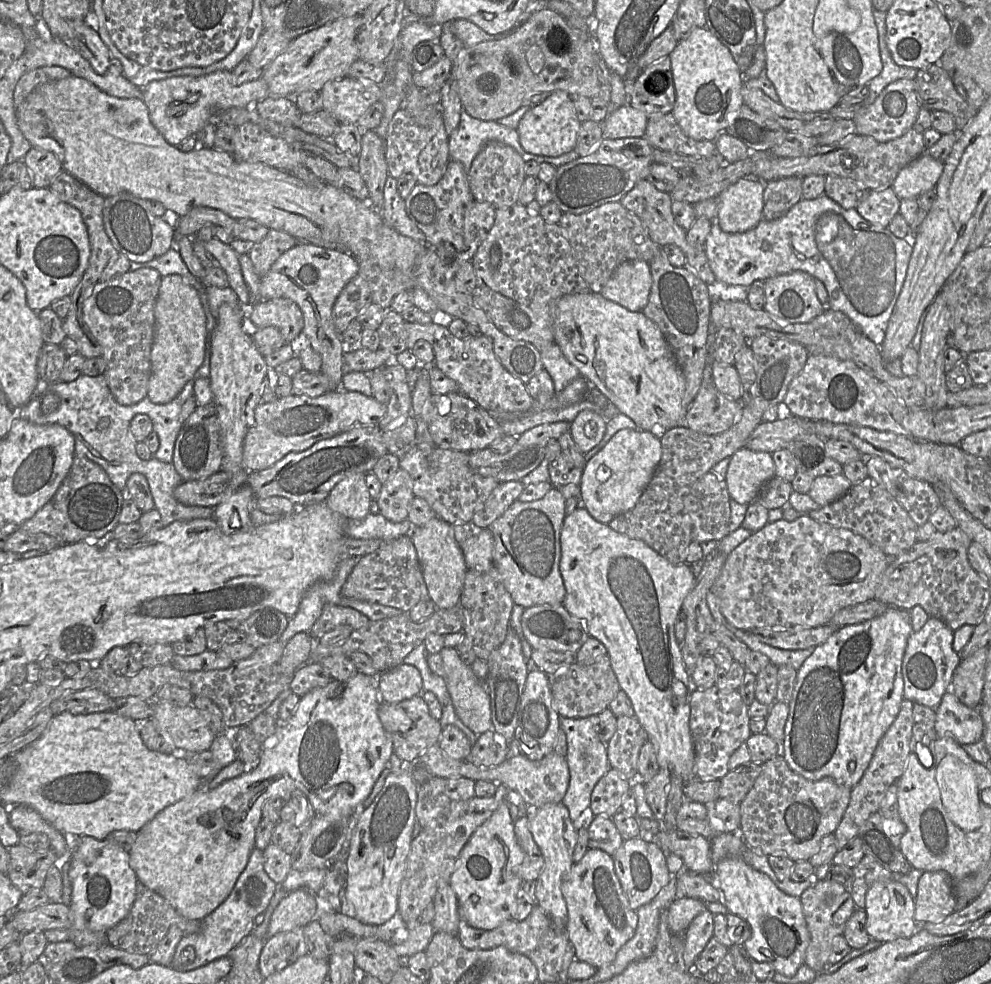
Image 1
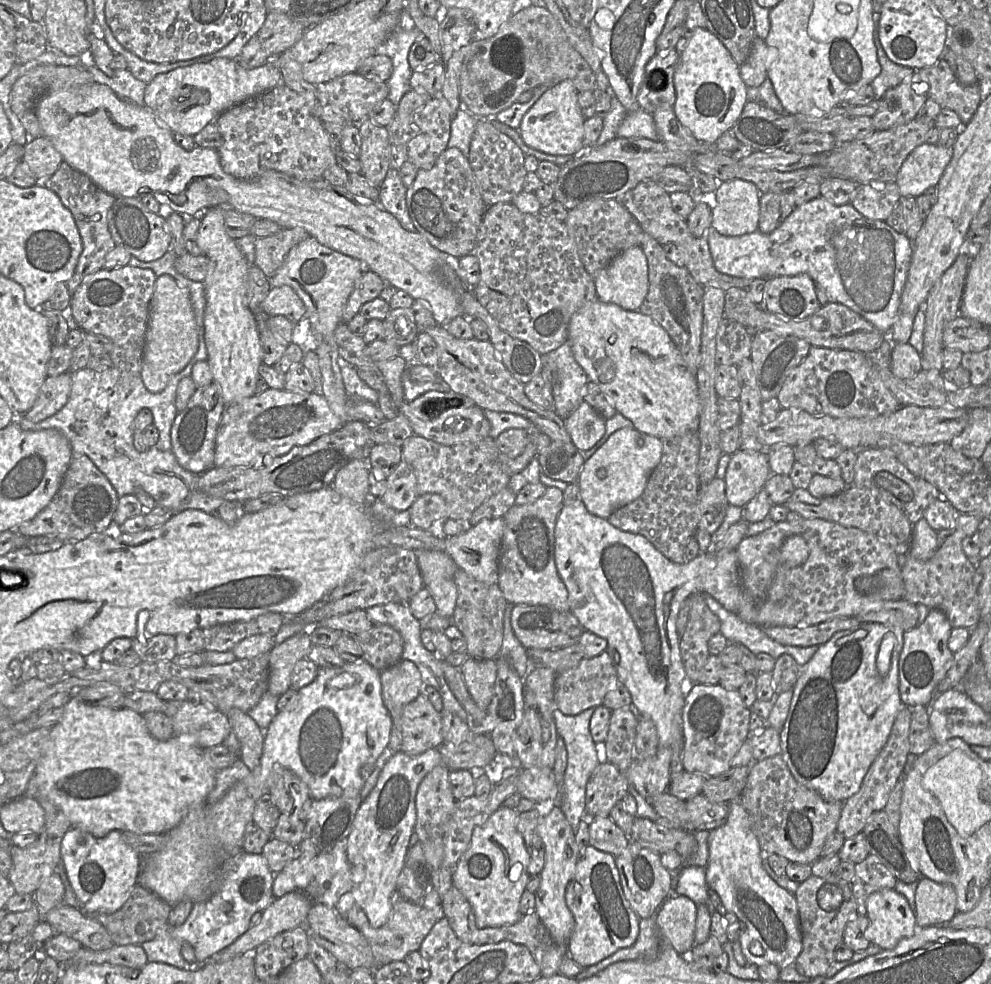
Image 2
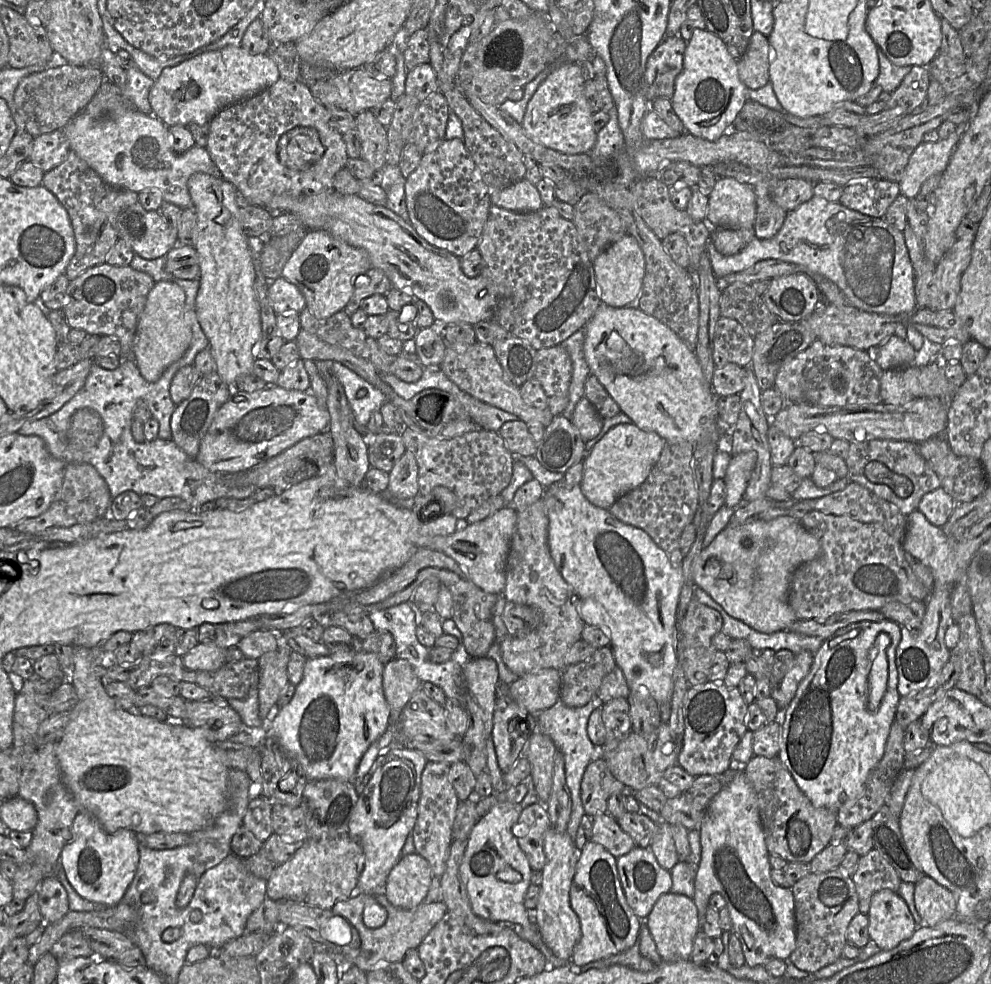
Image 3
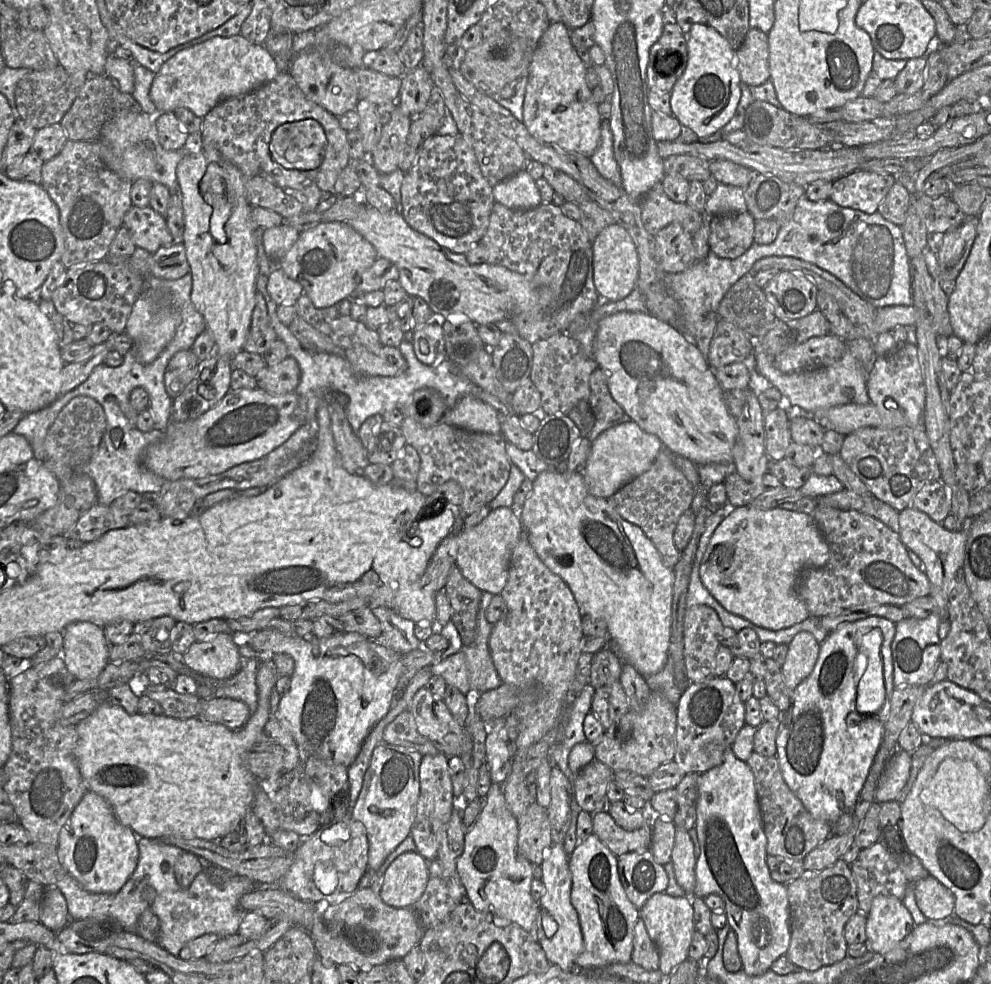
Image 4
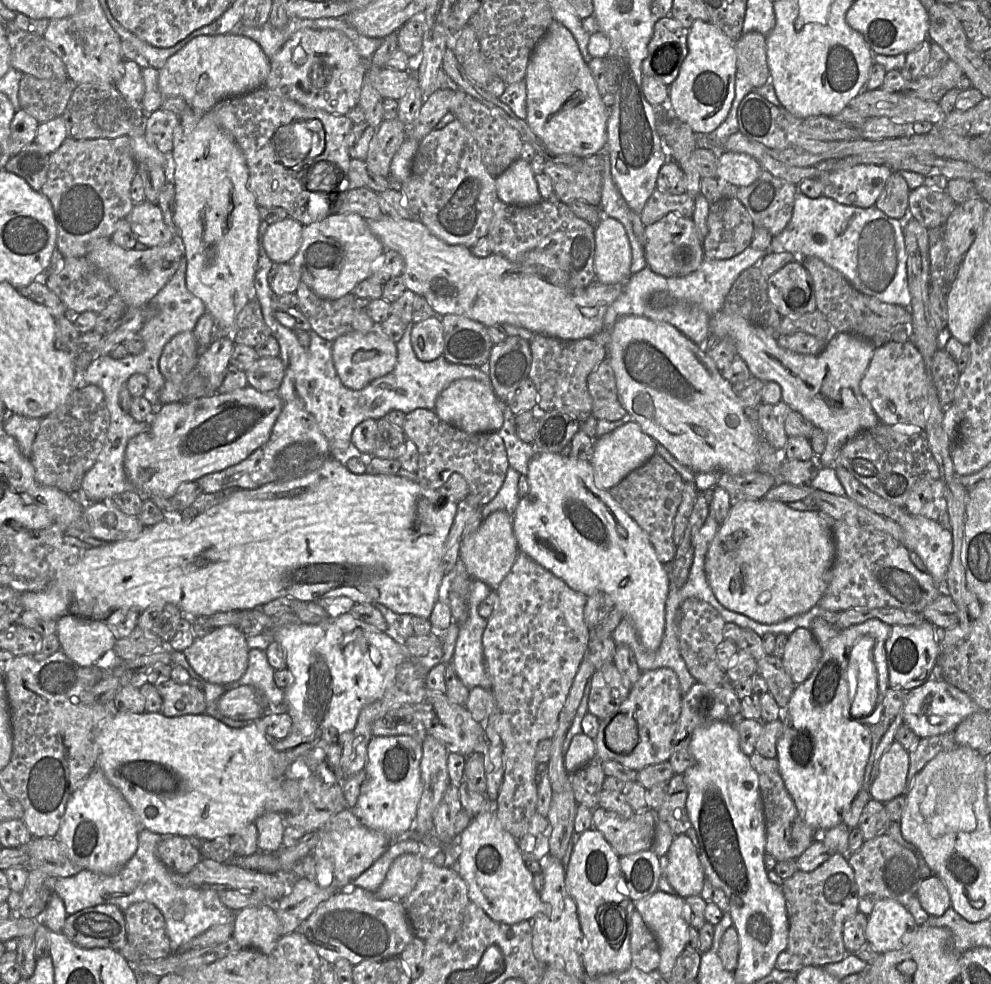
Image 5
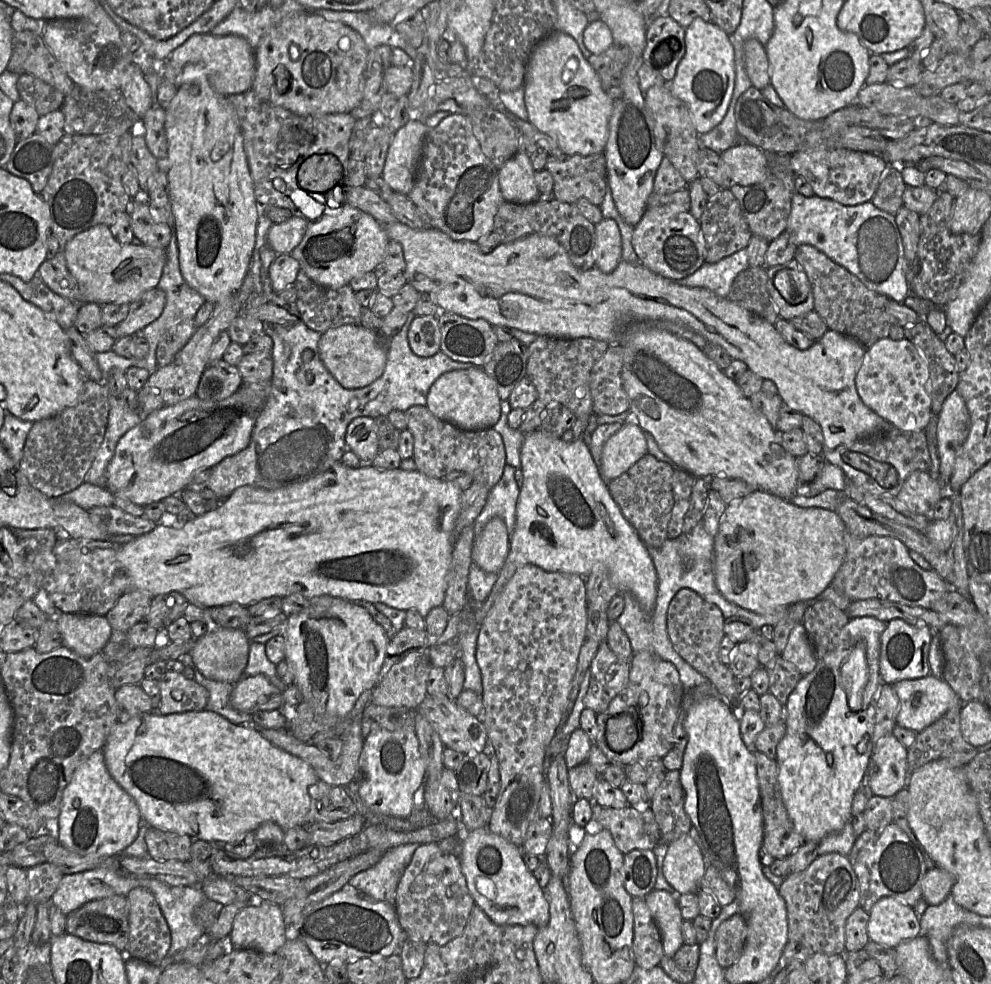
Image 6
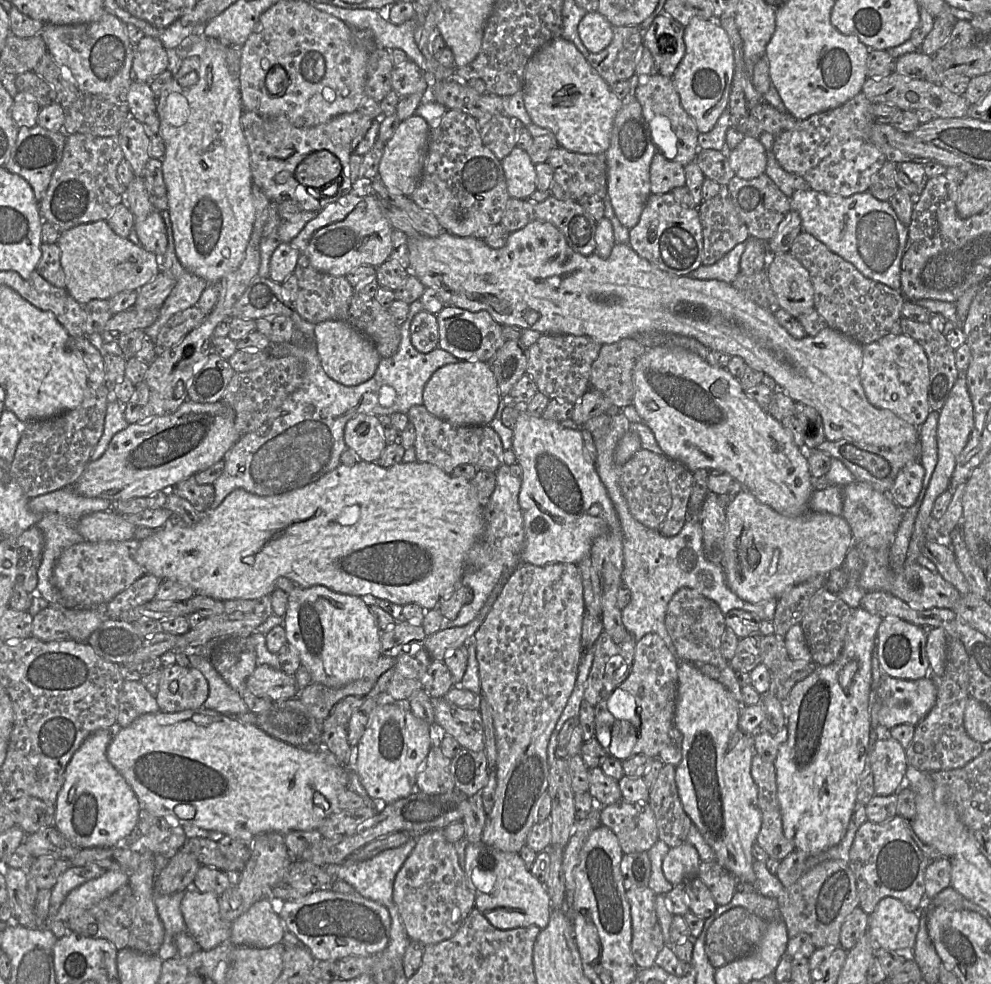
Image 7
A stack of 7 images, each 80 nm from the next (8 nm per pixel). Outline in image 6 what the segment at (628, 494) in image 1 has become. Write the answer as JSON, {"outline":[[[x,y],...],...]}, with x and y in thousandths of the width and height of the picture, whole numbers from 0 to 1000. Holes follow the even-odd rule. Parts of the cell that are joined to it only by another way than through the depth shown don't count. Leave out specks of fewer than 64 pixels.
{"outline":[[[630,430],[608,453],[605,483],[610,489],[618,489],[653,460],[653,449],[648,435],[644,431]]]}

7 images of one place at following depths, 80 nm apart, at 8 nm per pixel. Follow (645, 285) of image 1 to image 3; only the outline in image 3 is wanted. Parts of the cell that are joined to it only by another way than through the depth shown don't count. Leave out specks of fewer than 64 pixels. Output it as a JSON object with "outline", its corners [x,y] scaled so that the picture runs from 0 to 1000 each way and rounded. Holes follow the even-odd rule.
{"outline":[[[631,239],[607,256],[598,266],[601,289],[607,309],[616,312],[644,312],[651,278],[651,261],[637,239]]]}

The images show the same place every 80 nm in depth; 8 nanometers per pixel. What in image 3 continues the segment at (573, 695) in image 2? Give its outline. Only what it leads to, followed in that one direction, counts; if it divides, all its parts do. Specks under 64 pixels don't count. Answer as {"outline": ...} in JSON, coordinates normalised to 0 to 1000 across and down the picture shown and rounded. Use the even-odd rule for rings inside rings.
{"outline":[[[616,657],[566,682],[564,711],[576,720],[587,718],[603,704],[607,691],[622,678]]]}

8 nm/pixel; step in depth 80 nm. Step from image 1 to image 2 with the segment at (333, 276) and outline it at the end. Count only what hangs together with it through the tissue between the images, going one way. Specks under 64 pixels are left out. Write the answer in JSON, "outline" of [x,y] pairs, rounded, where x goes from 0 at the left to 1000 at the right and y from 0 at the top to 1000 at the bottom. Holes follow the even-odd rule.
{"outline":[[[312,241],[293,255],[285,271],[271,284],[273,293],[287,290],[296,293],[308,309],[316,348],[309,348],[307,357],[318,357],[320,360],[325,381],[323,400],[328,403],[336,420],[347,429],[349,429],[351,401],[347,394],[344,373],[348,367],[342,361],[337,338],[341,329],[345,327],[346,318],[358,288],[369,274],[370,272],[363,264],[333,253],[318,242]]]}

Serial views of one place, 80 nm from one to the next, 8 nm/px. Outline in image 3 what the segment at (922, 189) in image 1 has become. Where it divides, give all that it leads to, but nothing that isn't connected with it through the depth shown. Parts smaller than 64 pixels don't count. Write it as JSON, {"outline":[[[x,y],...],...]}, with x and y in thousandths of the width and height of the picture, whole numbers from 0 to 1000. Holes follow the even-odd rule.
{"outline":[[[977,123],[966,127],[963,135],[955,141],[948,141],[945,144],[930,143],[920,154],[917,160],[916,166],[909,179],[907,187],[908,197],[916,202],[923,201],[927,196],[932,185],[942,178],[950,178],[956,171],[959,161],[965,150],[970,138],[977,128]]]}

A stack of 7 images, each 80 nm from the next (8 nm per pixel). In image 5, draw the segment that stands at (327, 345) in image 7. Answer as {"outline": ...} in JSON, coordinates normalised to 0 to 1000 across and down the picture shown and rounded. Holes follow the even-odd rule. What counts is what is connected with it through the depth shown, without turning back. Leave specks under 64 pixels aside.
{"outline":[[[380,330],[380,335],[371,338],[353,337],[341,342],[335,348],[335,364],[346,391],[355,396],[363,396],[379,384],[397,377],[401,368],[401,353]]]}

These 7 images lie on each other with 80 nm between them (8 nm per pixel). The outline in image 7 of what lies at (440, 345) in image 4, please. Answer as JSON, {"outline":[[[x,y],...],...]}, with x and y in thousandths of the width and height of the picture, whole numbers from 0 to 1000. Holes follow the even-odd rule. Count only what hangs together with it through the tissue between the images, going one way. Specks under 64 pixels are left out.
{"outline":[[[424,316],[416,325],[414,332],[416,351],[425,359],[433,359],[443,351],[443,332],[440,320]]]}

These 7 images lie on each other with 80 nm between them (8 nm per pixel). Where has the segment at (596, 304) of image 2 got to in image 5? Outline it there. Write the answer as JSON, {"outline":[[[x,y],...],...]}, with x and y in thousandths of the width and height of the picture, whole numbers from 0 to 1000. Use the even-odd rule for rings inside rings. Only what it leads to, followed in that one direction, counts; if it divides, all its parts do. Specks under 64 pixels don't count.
{"outline":[[[631,321],[623,325],[618,333],[616,340],[616,348],[613,352],[612,363],[620,377],[624,405],[637,423],[638,427],[645,431],[648,438],[665,449],[673,458],[675,458],[684,470],[696,476],[702,481],[706,480],[725,480],[725,481],[750,481],[765,479],[785,485],[786,476],[793,465],[789,463],[788,459],[782,457],[770,445],[766,445],[762,439],[760,432],[756,428],[752,415],[746,408],[740,396],[740,390],[730,384],[728,378],[724,375],[719,366],[711,359],[708,352],[705,352],[693,343],[681,332],[670,328],[662,327],[651,322],[645,321]]]}

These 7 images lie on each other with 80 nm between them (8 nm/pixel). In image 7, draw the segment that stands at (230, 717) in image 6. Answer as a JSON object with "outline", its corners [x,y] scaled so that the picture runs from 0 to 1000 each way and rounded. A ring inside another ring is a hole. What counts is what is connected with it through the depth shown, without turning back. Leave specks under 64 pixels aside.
{"outline":[[[192,664],[190,671],[193,677],[200,680],[210,693],[211,706],[204,720],[216,722],[226,727],[251,724],[243,707],[226,692],[210,669],[201,664]]]}

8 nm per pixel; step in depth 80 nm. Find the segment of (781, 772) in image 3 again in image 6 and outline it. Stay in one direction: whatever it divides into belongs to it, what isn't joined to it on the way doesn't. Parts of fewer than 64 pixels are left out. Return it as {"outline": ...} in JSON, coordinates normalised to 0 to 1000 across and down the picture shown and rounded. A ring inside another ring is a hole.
{"outline":[[[764,762],[760,763],[760,767],[763,773],[770,826],[771,850],[769,862],[781,873],[792,873],[809,860],[812,857],[812,853],[802,843],[790,816],[785,795],[785,776],[783,771],[777,771]]]}

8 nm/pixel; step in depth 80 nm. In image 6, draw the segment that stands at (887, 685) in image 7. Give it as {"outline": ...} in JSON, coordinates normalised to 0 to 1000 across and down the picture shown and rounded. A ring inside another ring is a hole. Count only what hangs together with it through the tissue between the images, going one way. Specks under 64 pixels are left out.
{"outline":[[[937,685],[900,696],[907,709],[904,738],[924,745],[950,730],[961,718],[972,714],[963,701],[952,691]]]}

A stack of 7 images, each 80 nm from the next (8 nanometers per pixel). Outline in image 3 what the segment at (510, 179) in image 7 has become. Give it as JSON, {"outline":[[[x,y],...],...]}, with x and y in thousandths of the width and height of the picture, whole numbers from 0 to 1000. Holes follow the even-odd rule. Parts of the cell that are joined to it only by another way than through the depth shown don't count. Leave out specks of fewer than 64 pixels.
{"outline":[[[531,181],[506,194],[496,196],[495,206],[524,216],[540,215],[549,209],[542,190]]]}

